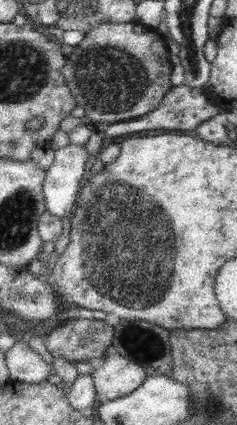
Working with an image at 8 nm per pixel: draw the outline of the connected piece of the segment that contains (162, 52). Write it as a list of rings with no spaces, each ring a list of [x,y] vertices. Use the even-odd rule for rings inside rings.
[[[104,22],[85,34],[85,38],[77,46],[68,49],[67,66],[61,68],[61,75],[65,82],[72,88],[73,98],[77,106],[85,110],[85,116],[91,118],[95,123],[117,123],[137,119],[147,113],[153,112],[164,100],[171,90],[169,74],[169,52],[158,32],[152,28],[141,25],[137,22],[127,24],[112,24]]]

